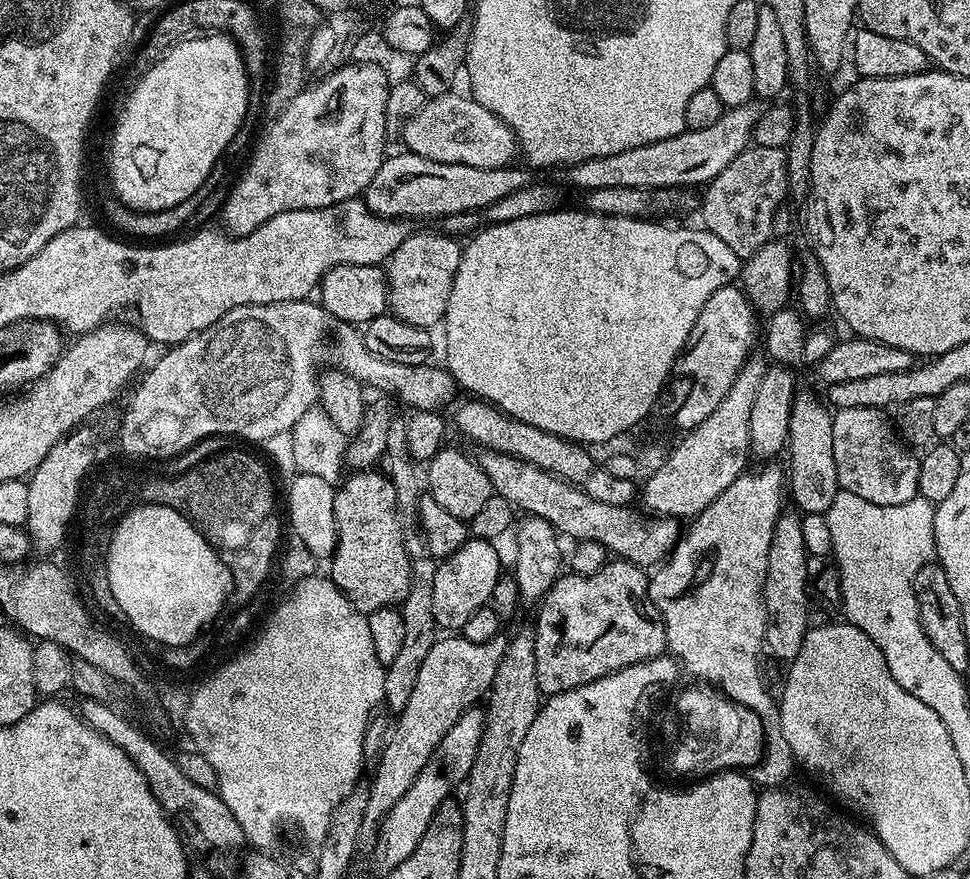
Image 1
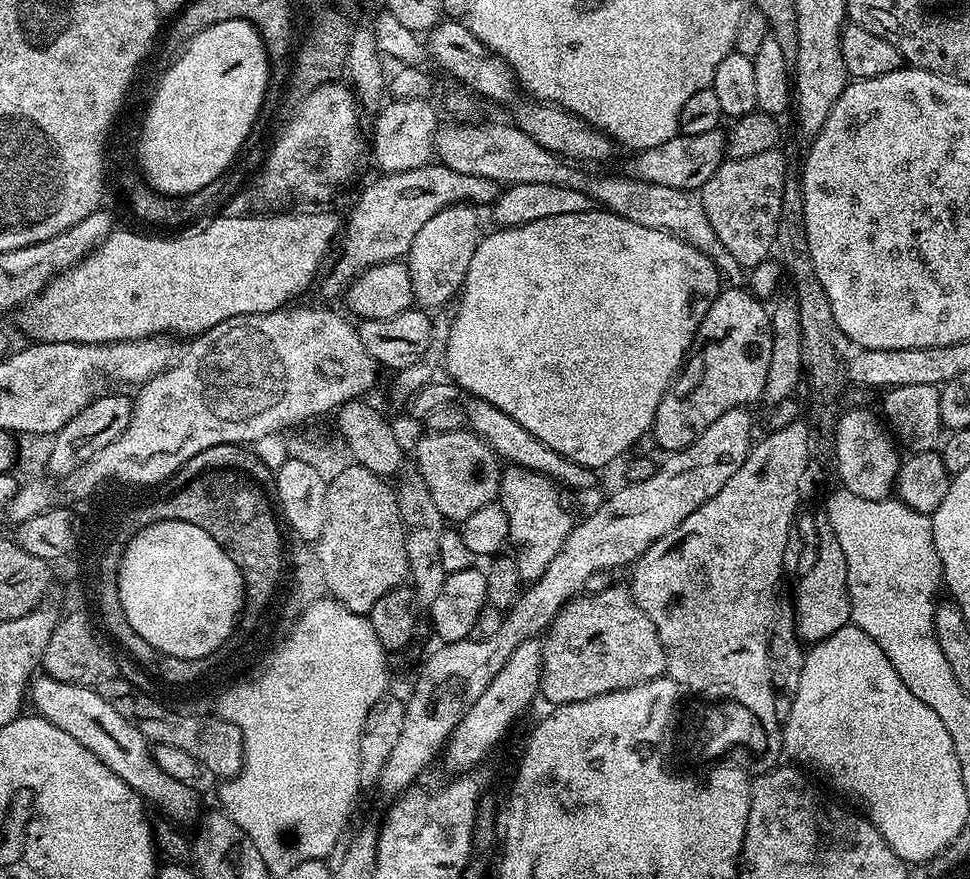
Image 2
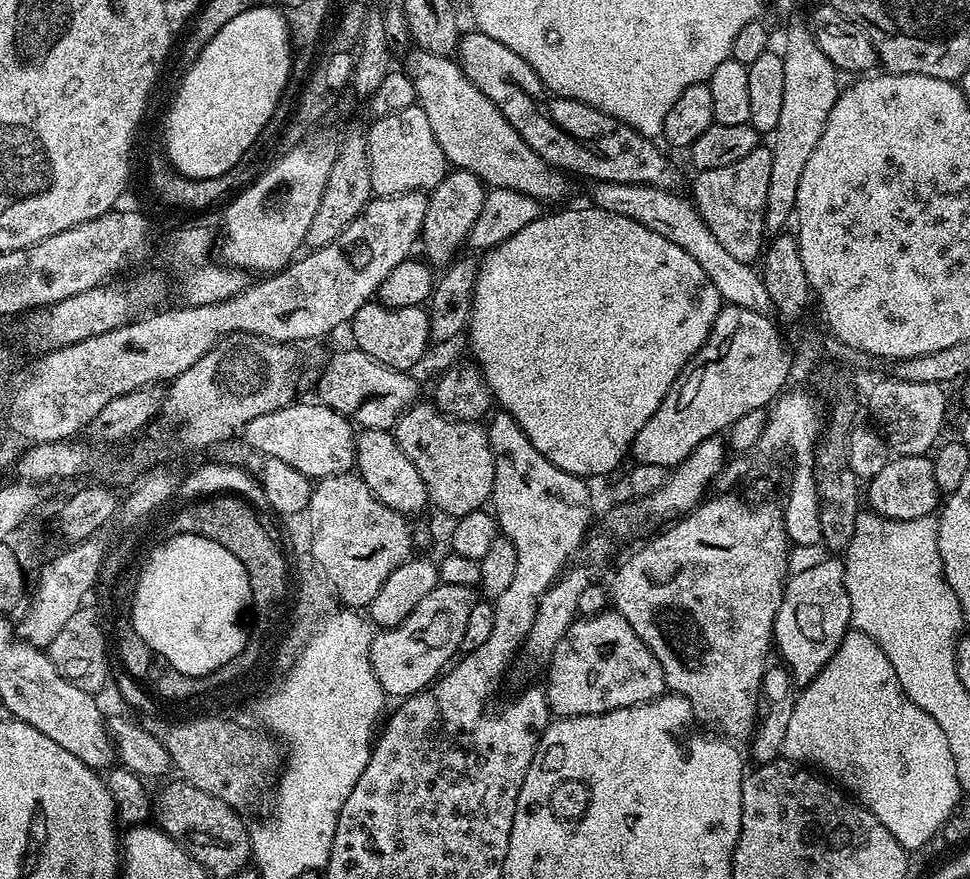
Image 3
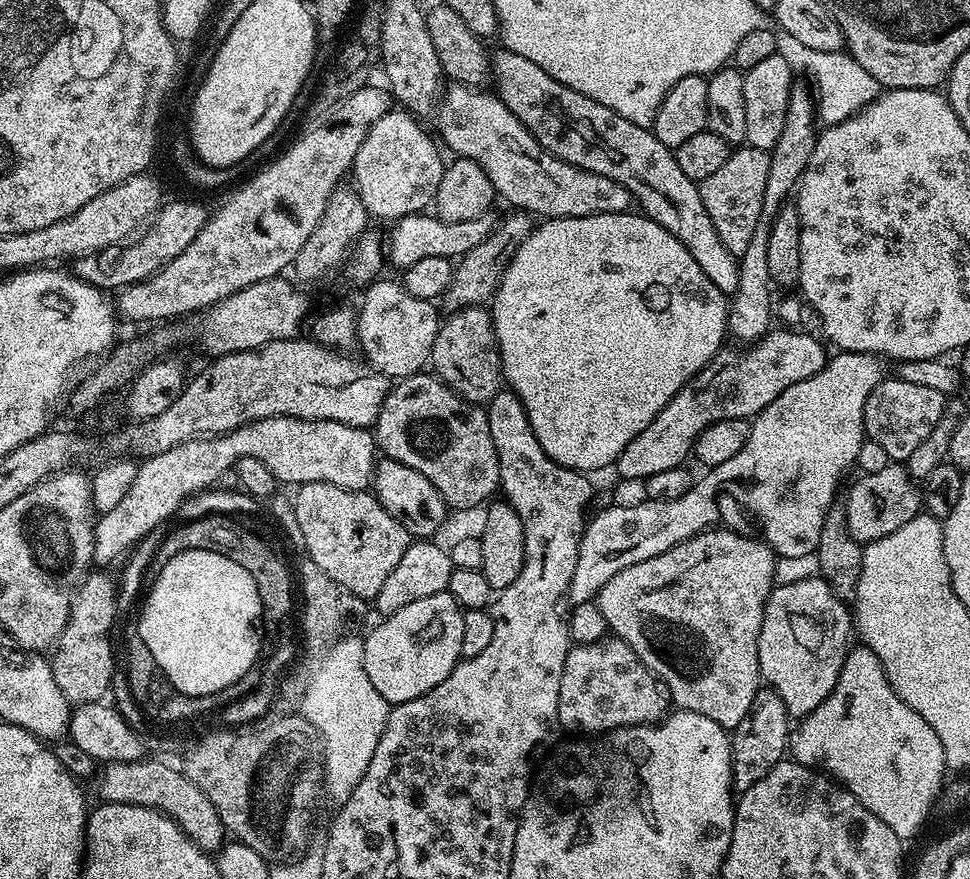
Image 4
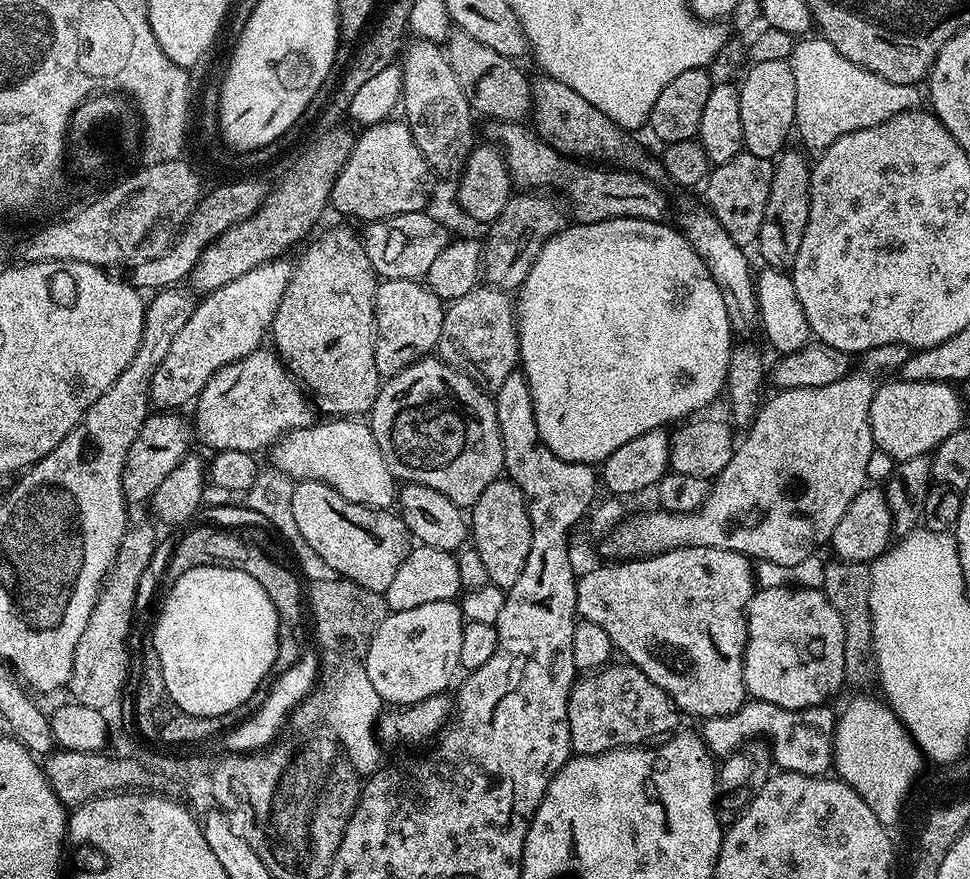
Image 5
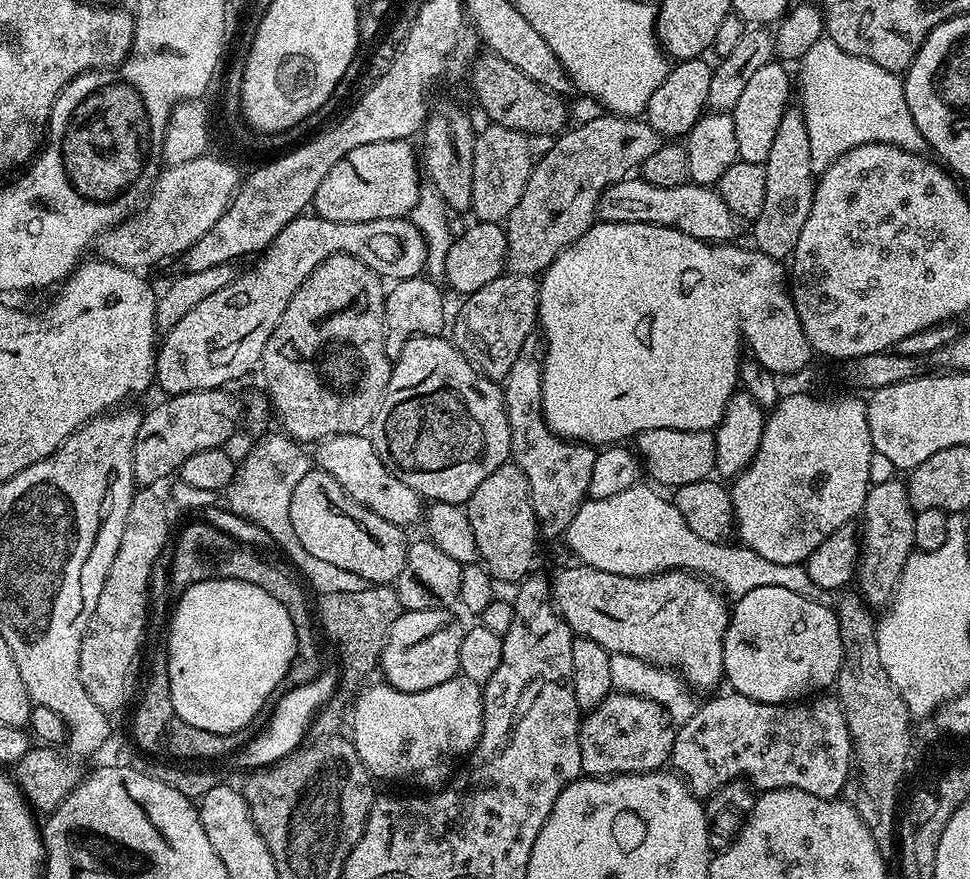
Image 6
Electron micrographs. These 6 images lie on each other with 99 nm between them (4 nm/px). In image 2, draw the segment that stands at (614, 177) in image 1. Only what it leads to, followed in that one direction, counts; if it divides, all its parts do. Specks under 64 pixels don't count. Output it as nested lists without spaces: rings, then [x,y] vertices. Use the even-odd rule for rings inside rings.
[[[720,128],[710,130],[706,134],[677,134],[670,142],[662,142],[662,146],[641,148],[628,164],[627,175],[642,182],[657,183],[659,186],[673,187],[675,190],[691,192],[699,190],[704,183],[718,170],[718,166],[726,159],[724,150],[725,133]]]

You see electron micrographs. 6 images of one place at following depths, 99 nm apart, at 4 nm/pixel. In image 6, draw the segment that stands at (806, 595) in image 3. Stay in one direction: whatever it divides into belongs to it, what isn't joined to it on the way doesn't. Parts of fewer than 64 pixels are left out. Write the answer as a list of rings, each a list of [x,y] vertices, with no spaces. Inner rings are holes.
[[[758,586],[758,590],[750,590],[750,594],[738,597],[731,605],[728,628],[724,631],[724,680],[729,684],[727,687],[763,704],[800,702],[831,689],[842,666],[843,646],[836,613],[829,605],[828,608],[820,600],[794,594],[794,590],[782,586]]]

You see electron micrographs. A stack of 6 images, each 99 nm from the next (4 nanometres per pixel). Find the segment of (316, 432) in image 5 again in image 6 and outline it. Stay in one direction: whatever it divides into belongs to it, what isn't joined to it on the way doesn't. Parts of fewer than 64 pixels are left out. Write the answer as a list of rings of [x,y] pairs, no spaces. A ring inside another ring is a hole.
[[[351,432],[341,436],[330,436],[319,441],[317,448],[320,449],[314,452],[315,463],[340,483],[342,490],[346,490],[346,494],[354,498],[354,502],[374,510],[378,518],[386,518],[386,522],[397,524],[399,528],[407,529],[408,524],[421,523],[422,497],[414,490],[410,490],[410,486],[406,486],[402,478],[395,476],[384,465],[367,435]]]

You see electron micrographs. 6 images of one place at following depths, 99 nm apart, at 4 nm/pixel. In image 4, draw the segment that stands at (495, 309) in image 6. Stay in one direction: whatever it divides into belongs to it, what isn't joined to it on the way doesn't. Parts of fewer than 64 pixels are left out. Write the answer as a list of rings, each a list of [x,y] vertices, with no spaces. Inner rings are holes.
[[[487,307],[460,308],[441,323],[434,338],[430,364],[435,375],[449,388],[472,404],[487,406],[494,394],[502,391],[500,350],[496,347],[496,335],[492,314]],[[449,319],[449,320],[448,320]]]

